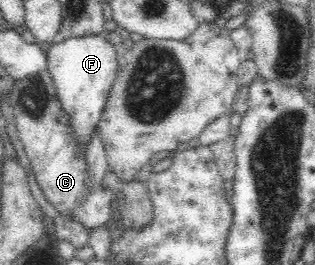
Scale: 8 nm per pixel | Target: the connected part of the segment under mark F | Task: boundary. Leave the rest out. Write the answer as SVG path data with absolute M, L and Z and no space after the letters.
M84 34L66 38L62 42L54 42L46 50L48 71L55 82L57 97L63 112L68 114L68 124L79 144L86 145L90 140L90 134L96 128L96 122L100 120L119 71L120 49L121 47L114 46L102 34Z

